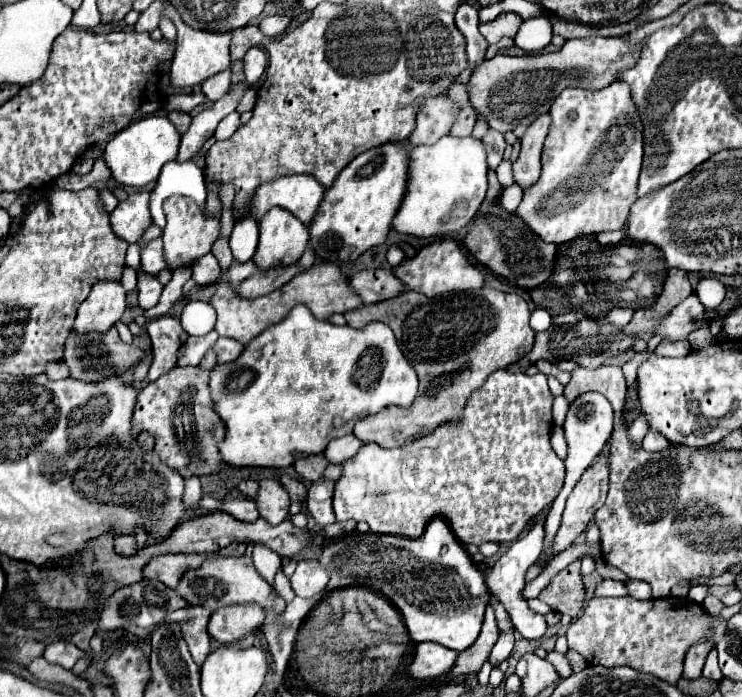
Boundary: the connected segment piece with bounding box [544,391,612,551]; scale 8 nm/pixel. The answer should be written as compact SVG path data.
M588 391L584 395L578 395L576 401L570 403L570 409L568 409L568 415L566 415L566 421L564 421L564 435L566 435L566 441L568 441L568 457L564 461L566 463L566 479L564 479L562 491L558 493L558 497L554 499L554 503L548 511L546 523L544 523L544 527L546 527L544 551L550 549L552 543L554 543L554 535L558 531L562 511L564 511L564 503L566 503L568 495L572 493L572 489L574 489L576 481L580 479L580 475L584 473L584 469L590 467L592 461L596 459L596 455L602 451L602 447L610 439L610 433L612 433L612 407L610 407L610 403L604 395L598 395L596 391Z

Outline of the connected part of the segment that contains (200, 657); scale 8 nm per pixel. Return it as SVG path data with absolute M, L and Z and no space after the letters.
M190 607L190 619L182 623L184 641L188 643L190 653L192 653L198 667L202 667L206 657L212 653L210 635L208 635L208 629L206 629L208 619L210 619L210 611L206 611L202 607Z

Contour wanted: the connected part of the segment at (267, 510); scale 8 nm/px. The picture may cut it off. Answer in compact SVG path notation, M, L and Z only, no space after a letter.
M278 479L260 481L260 489L256 495L256 507L258 507L260 517L264 517L272 525L288 519L290 497Z

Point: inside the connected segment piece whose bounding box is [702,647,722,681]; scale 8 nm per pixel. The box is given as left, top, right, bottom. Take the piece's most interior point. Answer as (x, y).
(711, 670)

